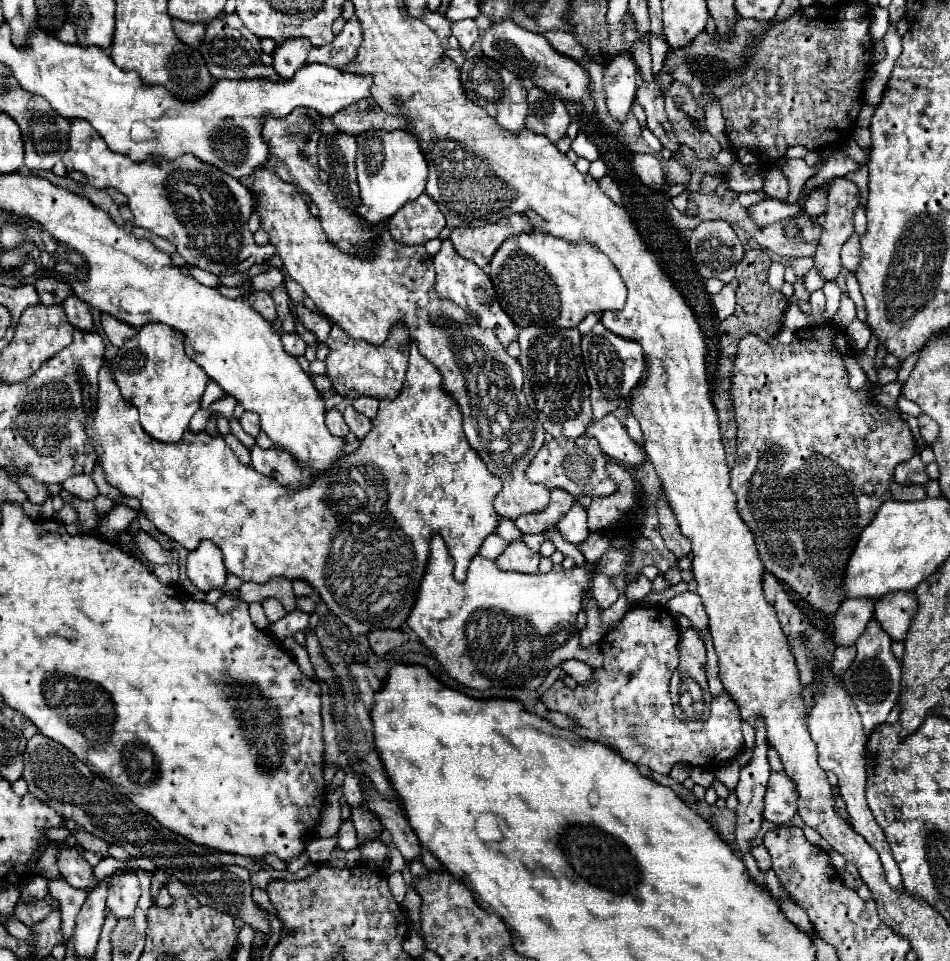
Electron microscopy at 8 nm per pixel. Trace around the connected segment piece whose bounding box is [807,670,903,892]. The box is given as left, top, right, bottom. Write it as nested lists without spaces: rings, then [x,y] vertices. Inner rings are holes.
[[[827,670],[827,686],[825,690],[815,696],[815,706],[807,716],[809,722],[809,732],[813,742],[817,744],[817,754],[819,754],[819,766],[825,772],[835,772],[839,778],[839,794],[847,804],[847,812],[849,812],[849,822],[851,826],[871,844],[871,848],[877,850],[881,864],[885,868],[885,876],[889,886],[893,886],[893,890],[903,892],[903,880],[901,880],[901,872],[899,866],[891,854],[891,848],[885,840],[885,834],[881,832],[881,826],[873,820],[873,814],[869,812],[867,800],[865,800],[865,734],[863,734],[863,726],[861,726],[861,718],[857,716],[857,710],[851,702],[851,698],[847,696],[841,680],[835,680],[833,672]]]

